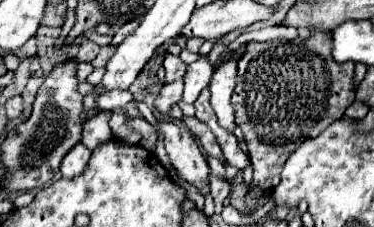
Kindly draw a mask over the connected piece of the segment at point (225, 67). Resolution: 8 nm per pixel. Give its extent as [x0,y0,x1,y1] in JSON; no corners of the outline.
[211,46,245,132]

